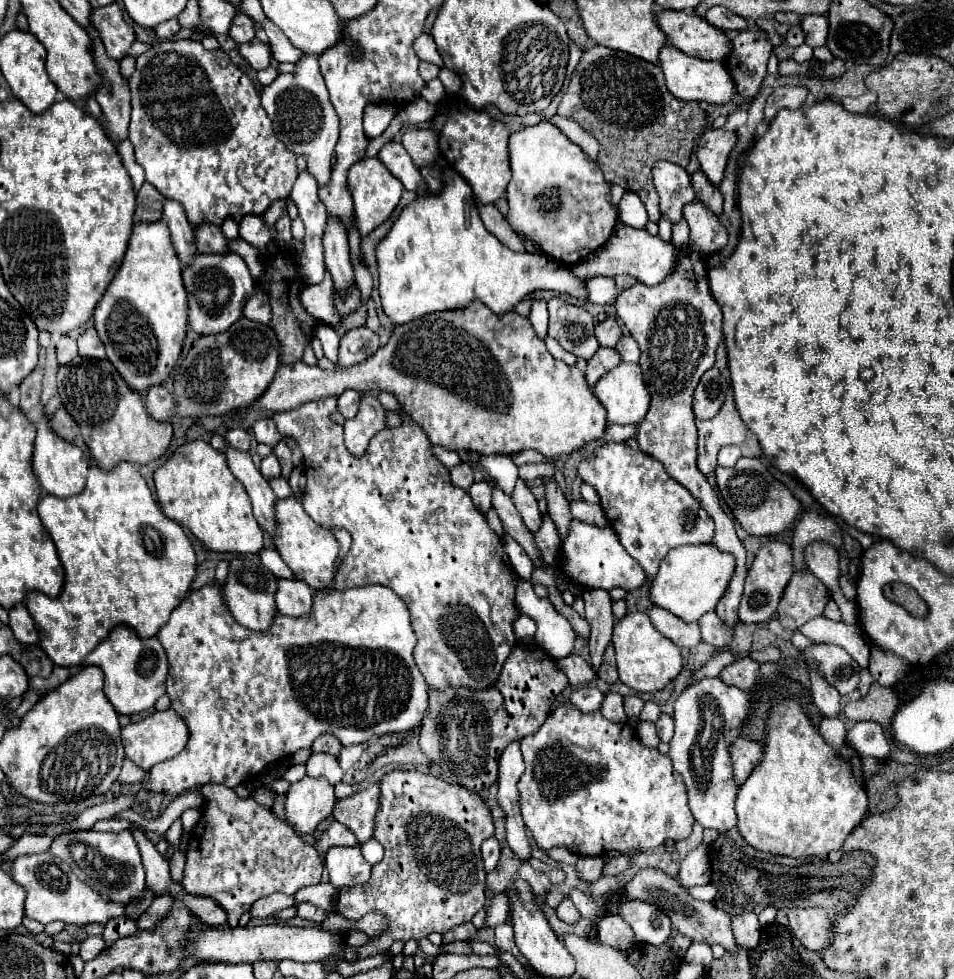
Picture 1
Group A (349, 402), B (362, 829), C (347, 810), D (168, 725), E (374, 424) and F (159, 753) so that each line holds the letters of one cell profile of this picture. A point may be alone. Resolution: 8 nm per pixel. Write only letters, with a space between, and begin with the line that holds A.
A
B C
D F
E

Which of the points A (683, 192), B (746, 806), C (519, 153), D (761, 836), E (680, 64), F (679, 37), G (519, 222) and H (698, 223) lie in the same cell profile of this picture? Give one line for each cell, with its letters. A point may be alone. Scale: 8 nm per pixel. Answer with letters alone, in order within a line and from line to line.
A
B D
C G
E
F
H

